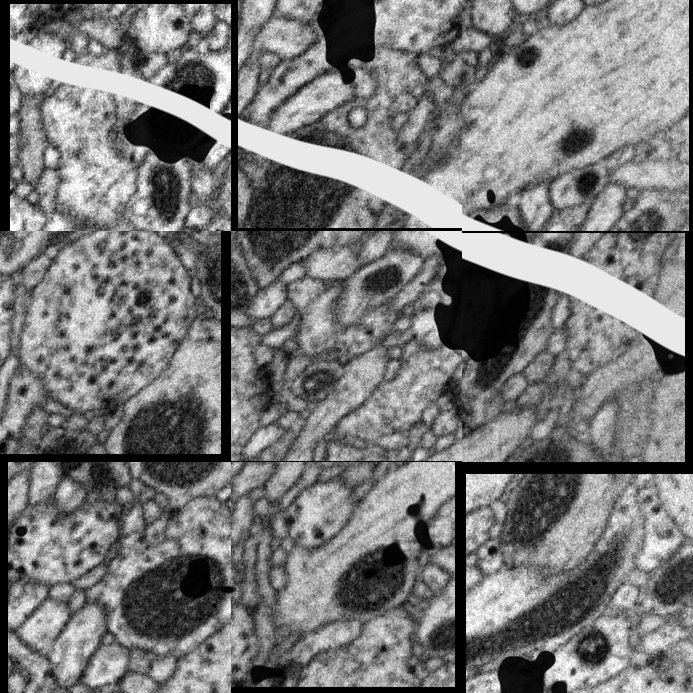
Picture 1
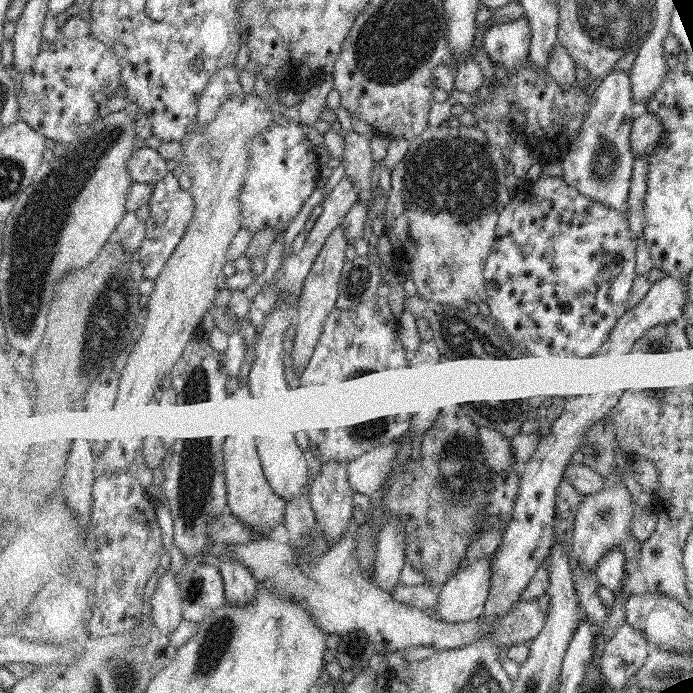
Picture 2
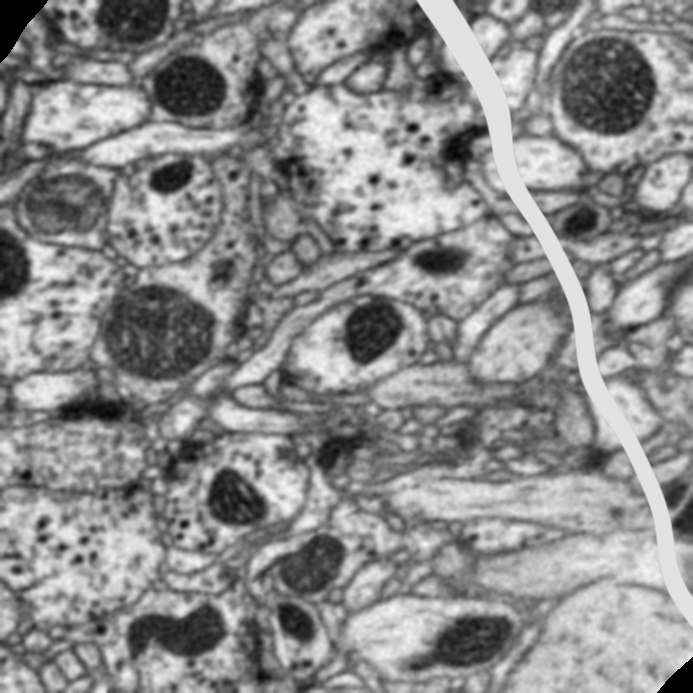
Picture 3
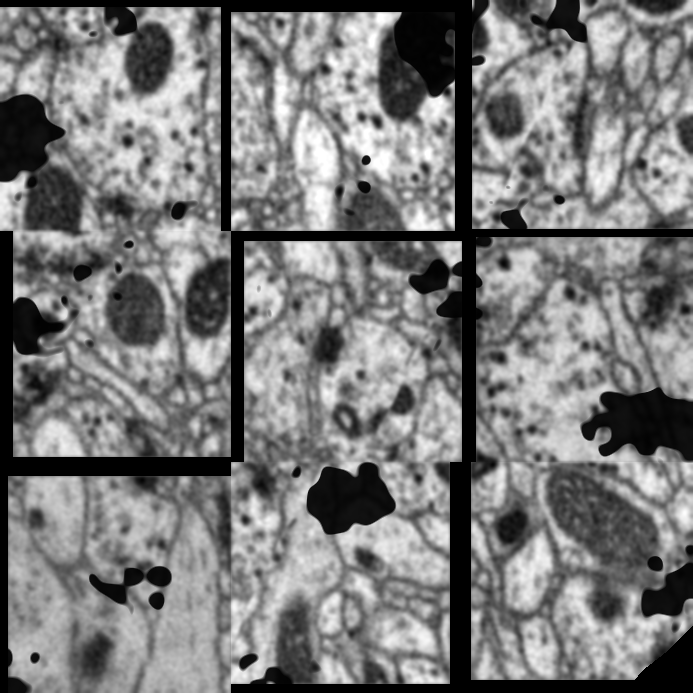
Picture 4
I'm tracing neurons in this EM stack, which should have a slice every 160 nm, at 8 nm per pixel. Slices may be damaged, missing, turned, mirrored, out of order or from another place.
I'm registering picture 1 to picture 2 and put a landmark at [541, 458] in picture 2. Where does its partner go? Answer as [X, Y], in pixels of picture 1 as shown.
[215, 199]

